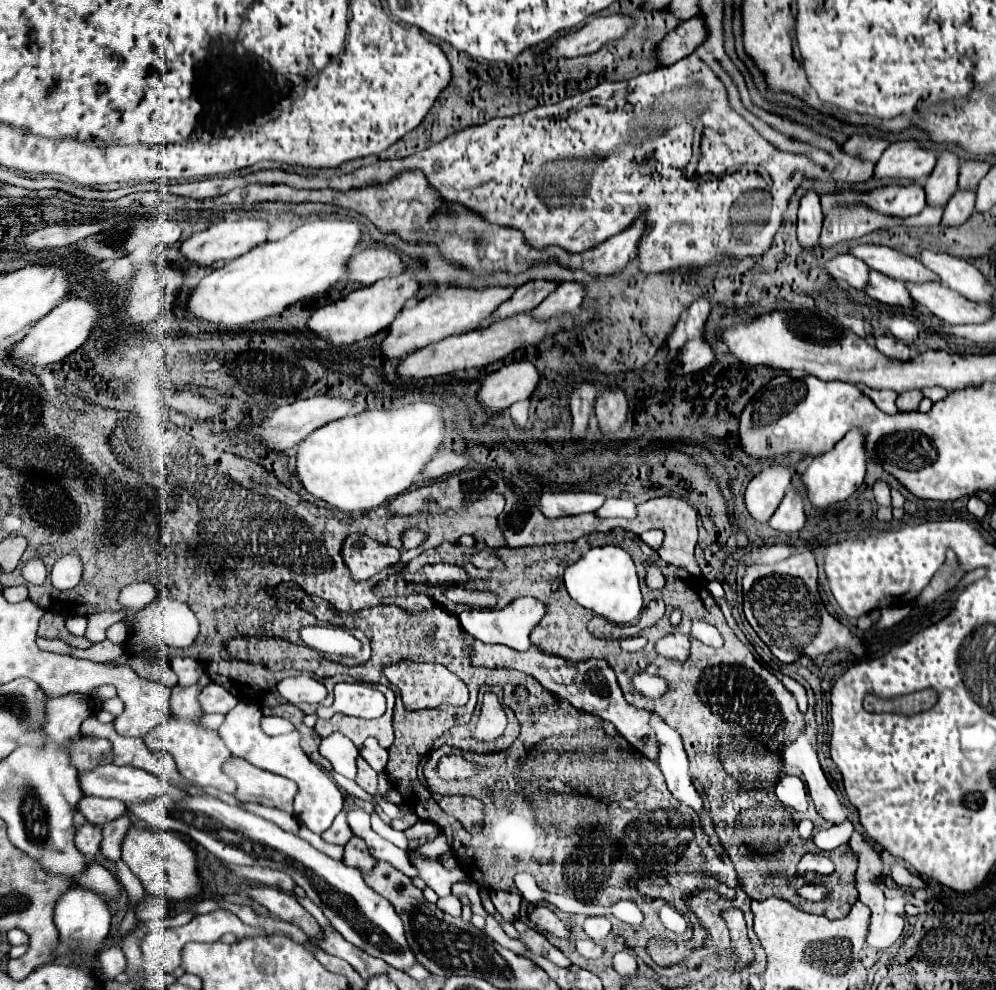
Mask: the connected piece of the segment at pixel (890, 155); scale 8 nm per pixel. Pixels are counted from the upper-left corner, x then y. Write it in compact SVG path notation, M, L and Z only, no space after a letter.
M916 141L892 143L874 167L874 179L910 179L920 181L932 173L936 153L922 149Z

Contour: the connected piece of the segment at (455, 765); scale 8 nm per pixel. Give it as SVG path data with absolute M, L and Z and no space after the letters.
M448 755L442 757L438 763L438 773L444 779L462 779L462 777L470 777L472 773L476 773L480 767L462 759L460 755Z

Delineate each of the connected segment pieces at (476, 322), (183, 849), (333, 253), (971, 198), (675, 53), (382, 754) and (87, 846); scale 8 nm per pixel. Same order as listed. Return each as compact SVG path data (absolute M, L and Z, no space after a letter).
M442 287L436 289L432 295L424 297L416 307L402 309L394 323L390 325L386 337L382 339L378 351L382 359L396 359L402 361L408 353L430 345L434 341L440 341L450 335L460 335L470 329L478 329L482 321L486 321L494 309L508 301L514 293L514 287L488 287L482 291L474 289L460 289L460 287Z
M130 829L122 843L122 861L140 879L148 895L162 897L168 901L186 901L204 891L204 883L198 875L196 853L176 835L166 831Z
M308 221L288 237L274 243L264 243L246 255L214 269L192 289L190 297L184 301L184 307L194 317L224 327L242 327L278 315L300 299L328 291L330 285L346 273L346 261L358 241L360 229L354 221Z
M956 191L944 209L944 217L942 217L940 225L956 227L956 225L962 225L964 221L968 221L968 217L974 213L974 201L976 201L974 191Z
M692 17L680 23L664 41L660 41L660 65L672 65L674 61L694 53L694 49L706 39L702 17Z
M368 738L364 744L358 748L359 755L378 773L385 769L388 762L388 750L379 746L375 738Z
M86 823L76 833L76 847L88 857L94 857L100 851L100 841L102 841L102 829L96 825Z

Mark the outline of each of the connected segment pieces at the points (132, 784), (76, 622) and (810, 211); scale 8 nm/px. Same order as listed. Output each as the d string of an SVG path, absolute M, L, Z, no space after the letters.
M102 765L100 769L88 771L80 775L80 787L84 791L84 795L96 795L96 797L110 797L110 799L120 799L126 805L132 803L140 803L140 801L150 801L152 797L172 797L172 801L176 801L176 797L188 797L186 791L158 779L154 773L148 773L144 769L138 767L118 767L118 765Z
M68 617L66 619L66 629L72 635L84 635L84 631L86 631L86 617Z
M808 191L806 197L800 203L798 211L798 241L802 249L814 249L820 239L822 229L822 209L820 209L820 197L814 191Z

